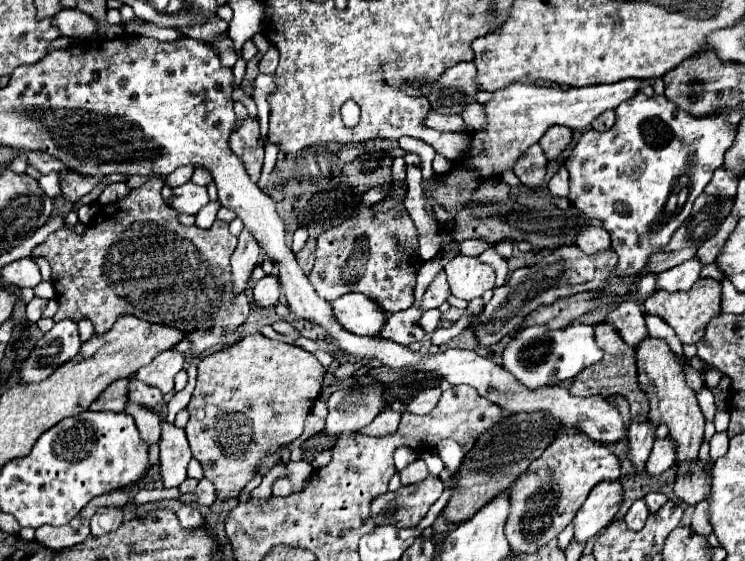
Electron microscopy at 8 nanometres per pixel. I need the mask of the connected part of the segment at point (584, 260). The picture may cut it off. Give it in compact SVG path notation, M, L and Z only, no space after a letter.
M564 245L544 255L538 263L516 269L506 281L506 285L494 289L494 295L486 305L480 323L472 327L480 345L494 345L504 335L512 335L522 323L522 319L540 305L550 305L560 297L568 297L580 291L598 289L604 283L604 277L608 277L608 269L614 267L616 267L616 253L612 249L606 249L604 253L596 255L586 255L576 245Z

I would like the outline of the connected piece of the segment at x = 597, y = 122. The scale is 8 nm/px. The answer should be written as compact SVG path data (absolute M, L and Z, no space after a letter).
M604 111L604 113L600 113L594 121L592 121L592 129L596 129L596 131L608 131L610 127L614 125L614 111Z

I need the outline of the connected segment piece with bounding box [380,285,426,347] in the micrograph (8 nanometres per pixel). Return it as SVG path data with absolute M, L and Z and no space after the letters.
M418 285L416 287L416 301L412 303L410 309L404 309L400 313L392 313L388 317L388 325L384 325L384 333L380 333L380 337L388 337L400 345L412 345L416 341L422 341L426 331L420 325L420 317L422 317L422 309L420 309L420 301L424 295L426 287Z

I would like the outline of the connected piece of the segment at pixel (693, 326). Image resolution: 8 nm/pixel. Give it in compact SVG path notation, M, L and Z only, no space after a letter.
M698 279L694 283L694 287L688 291L672 291L672 293L654 291L644 301L644 307L646 307L646 313L662 317L676 331L676 335L682 343L698 343L700 337L704 335L706 325L712 321L712 317L716 317L720 313L720 291L722 291L720 281Z

